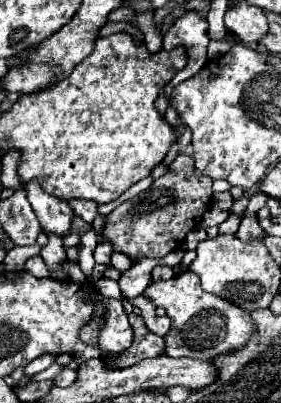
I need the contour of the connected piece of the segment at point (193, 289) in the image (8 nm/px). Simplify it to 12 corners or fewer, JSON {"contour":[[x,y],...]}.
{"contour":[[185,271],[145,295],[167,309],[165,355],[211,361],[251,339],[249,311]]}

